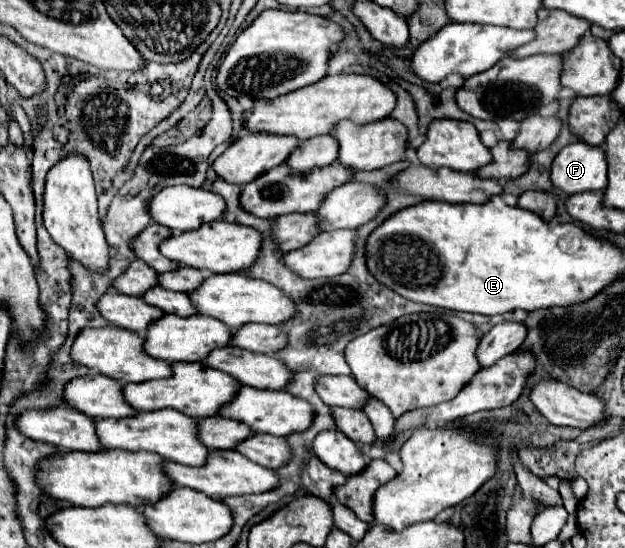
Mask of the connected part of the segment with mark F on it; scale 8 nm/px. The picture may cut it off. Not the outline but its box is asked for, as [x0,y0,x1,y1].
[550,142,608,194]

